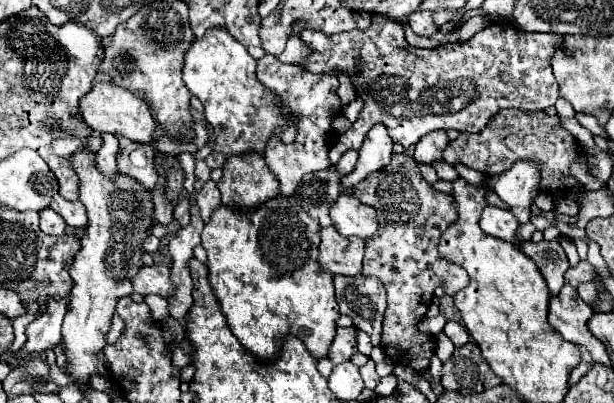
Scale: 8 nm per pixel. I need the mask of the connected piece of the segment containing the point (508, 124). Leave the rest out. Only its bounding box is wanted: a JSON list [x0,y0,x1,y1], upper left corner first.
[442,109,578,193]

